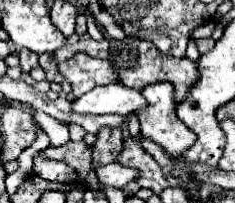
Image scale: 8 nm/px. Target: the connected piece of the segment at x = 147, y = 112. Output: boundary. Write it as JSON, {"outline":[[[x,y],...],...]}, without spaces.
{"outline":[[[157,82],[141,90],[147,100],[147,108],[135,112],[141,124],[141,138],[147,138],[161,146],[171,158],[177,158],[195,142],[195,132],[183,126],[175,114],[173,86],[169,82]]]}

